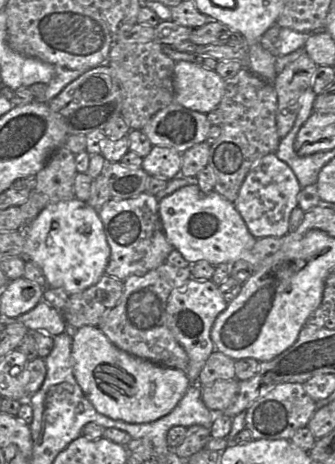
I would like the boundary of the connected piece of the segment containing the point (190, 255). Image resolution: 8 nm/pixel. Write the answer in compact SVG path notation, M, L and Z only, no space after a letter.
M198 185L182 187L159 201L159 216L168 242L191 264L207 261L217 266L245 261L255 272L264 259L252 253L257 239L249 232L234 203L215 190L204 193Z

